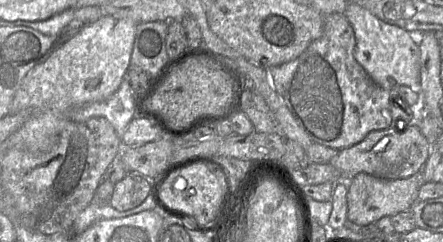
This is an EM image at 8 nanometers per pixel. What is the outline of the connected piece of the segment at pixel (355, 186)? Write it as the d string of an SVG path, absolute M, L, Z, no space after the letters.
M421 171L408 178L396 180L359 173L349 180L347 220L358 225L368 225L377 222L382 217L391 217L402 211L410 210L417 201L417 194L422 184Z

